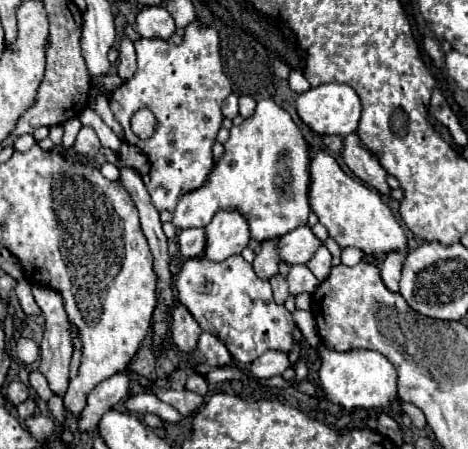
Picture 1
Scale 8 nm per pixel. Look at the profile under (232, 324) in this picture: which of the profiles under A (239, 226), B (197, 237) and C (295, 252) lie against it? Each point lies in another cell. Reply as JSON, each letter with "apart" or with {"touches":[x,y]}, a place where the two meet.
{"A":{"touches":[219,261]},"B":{"touches":[192,257]},"C":"apart"}

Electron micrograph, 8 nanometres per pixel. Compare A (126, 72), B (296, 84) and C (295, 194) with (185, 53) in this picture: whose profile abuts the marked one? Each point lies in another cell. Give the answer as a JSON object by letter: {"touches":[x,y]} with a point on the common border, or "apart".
{"A":{"touches":[136,63]},"B":"apart","C":{"touches":[197,187]}}

